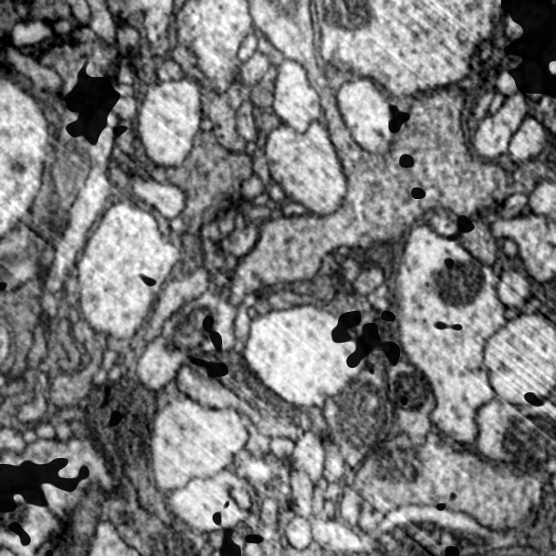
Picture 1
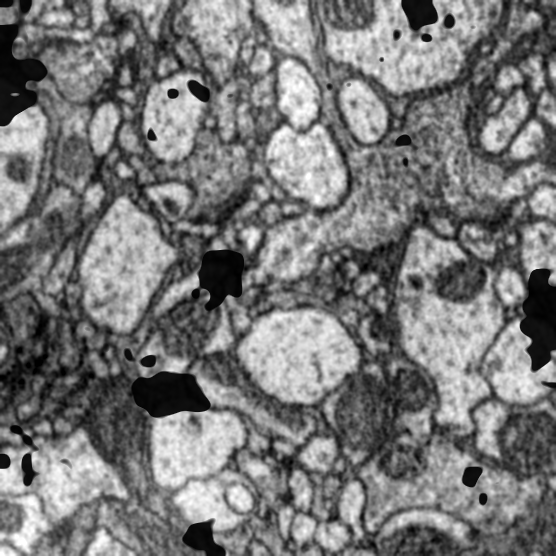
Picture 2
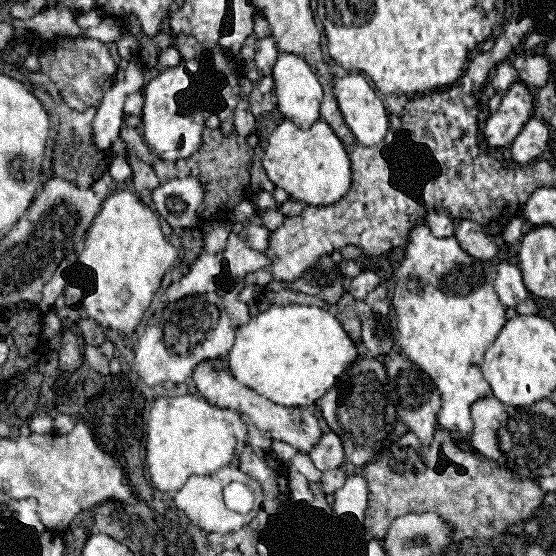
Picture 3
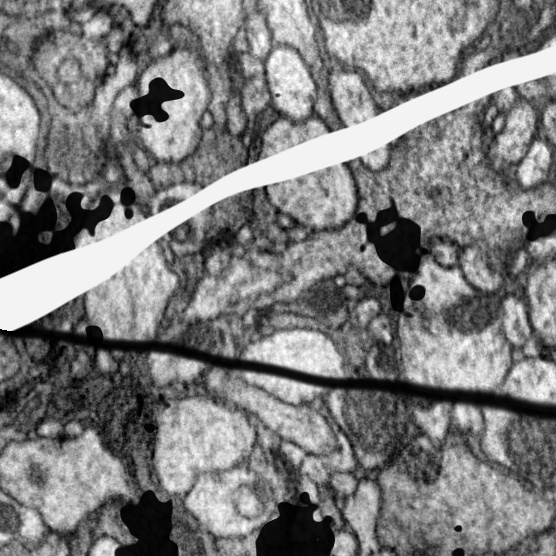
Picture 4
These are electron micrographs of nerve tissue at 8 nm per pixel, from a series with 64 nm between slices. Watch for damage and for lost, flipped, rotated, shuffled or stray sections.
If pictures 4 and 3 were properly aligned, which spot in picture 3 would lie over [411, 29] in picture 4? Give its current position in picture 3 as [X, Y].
[416, 30]

